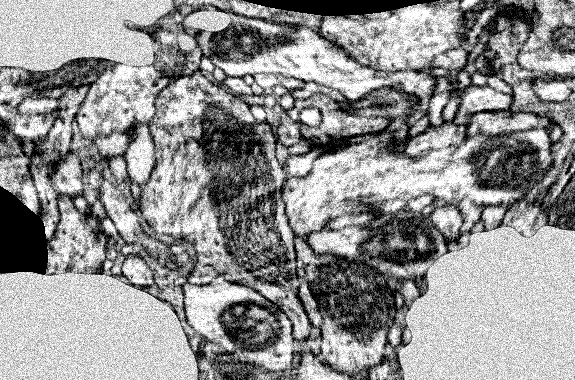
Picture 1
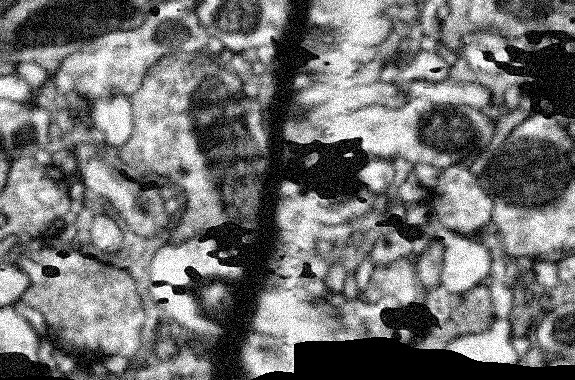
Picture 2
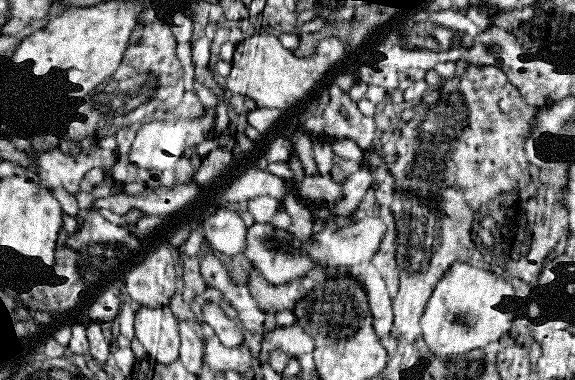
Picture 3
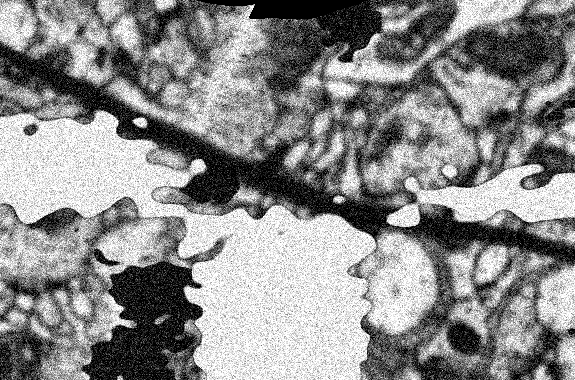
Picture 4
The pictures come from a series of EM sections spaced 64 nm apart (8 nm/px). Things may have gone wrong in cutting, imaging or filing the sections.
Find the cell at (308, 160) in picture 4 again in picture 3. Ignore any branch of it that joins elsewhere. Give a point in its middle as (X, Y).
(345, 148)

